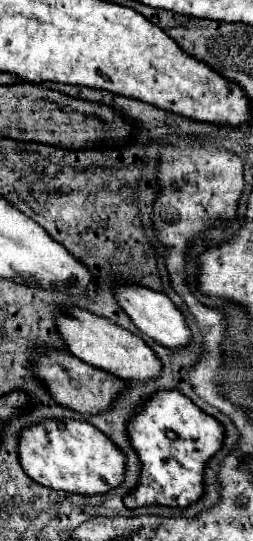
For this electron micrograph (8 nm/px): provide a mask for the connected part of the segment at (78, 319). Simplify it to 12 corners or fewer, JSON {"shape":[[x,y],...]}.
{"shape":[[56,318],[70,352],[120,380],[162,372],[154,350],[106,318]]}

